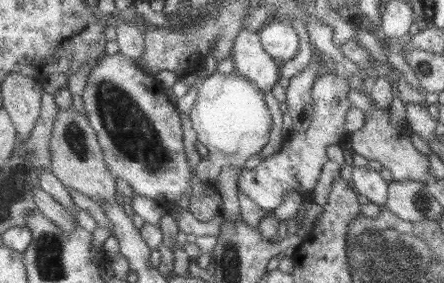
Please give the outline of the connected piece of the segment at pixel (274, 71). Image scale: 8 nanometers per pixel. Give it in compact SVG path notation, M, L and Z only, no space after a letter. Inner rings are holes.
M246 28L234 40L232 61L236 72L254 82L263 92L271 91L281 78L280 63L265 52L258 33Z

